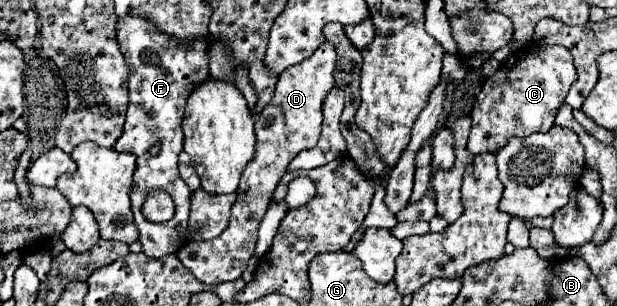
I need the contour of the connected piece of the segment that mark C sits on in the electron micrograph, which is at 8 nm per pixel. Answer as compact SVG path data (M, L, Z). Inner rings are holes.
M529 45L519 53L512 53L501 63L499 71L485 81L483 91L475 97L467 149L473 155L497 153L511 137L525 139L531 133L547 133L575 81L577 73L573 57L561 45Z

